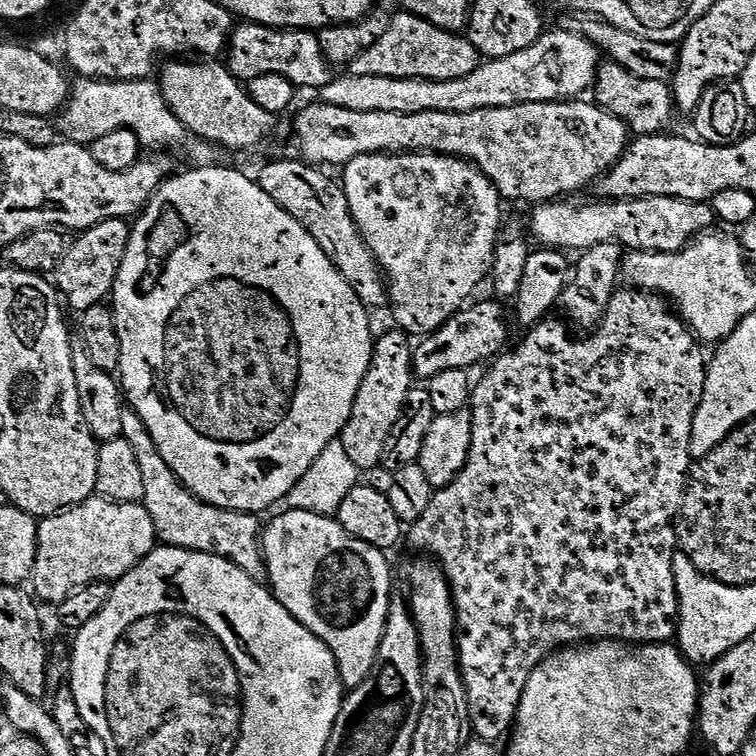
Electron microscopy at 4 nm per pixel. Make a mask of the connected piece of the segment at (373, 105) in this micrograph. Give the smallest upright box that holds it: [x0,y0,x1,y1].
[320,29,599,113]

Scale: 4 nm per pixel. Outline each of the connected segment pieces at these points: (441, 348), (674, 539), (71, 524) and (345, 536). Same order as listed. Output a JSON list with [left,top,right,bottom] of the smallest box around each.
[[412,300,508,382],[410,290,709,742],[38,494,157,594],[262,510,392,689]]

